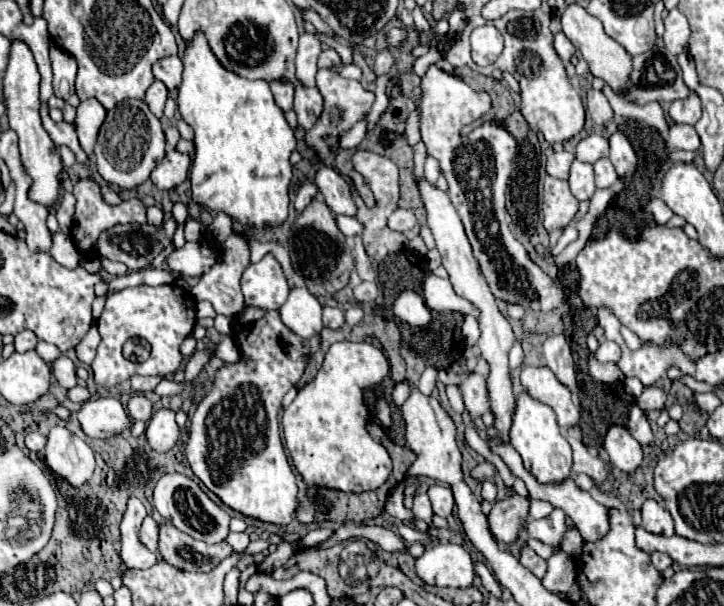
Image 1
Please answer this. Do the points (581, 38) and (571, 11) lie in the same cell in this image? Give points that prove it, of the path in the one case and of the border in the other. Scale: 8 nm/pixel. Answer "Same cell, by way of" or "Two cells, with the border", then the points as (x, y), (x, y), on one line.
Same cell, by way of (580, 21)

